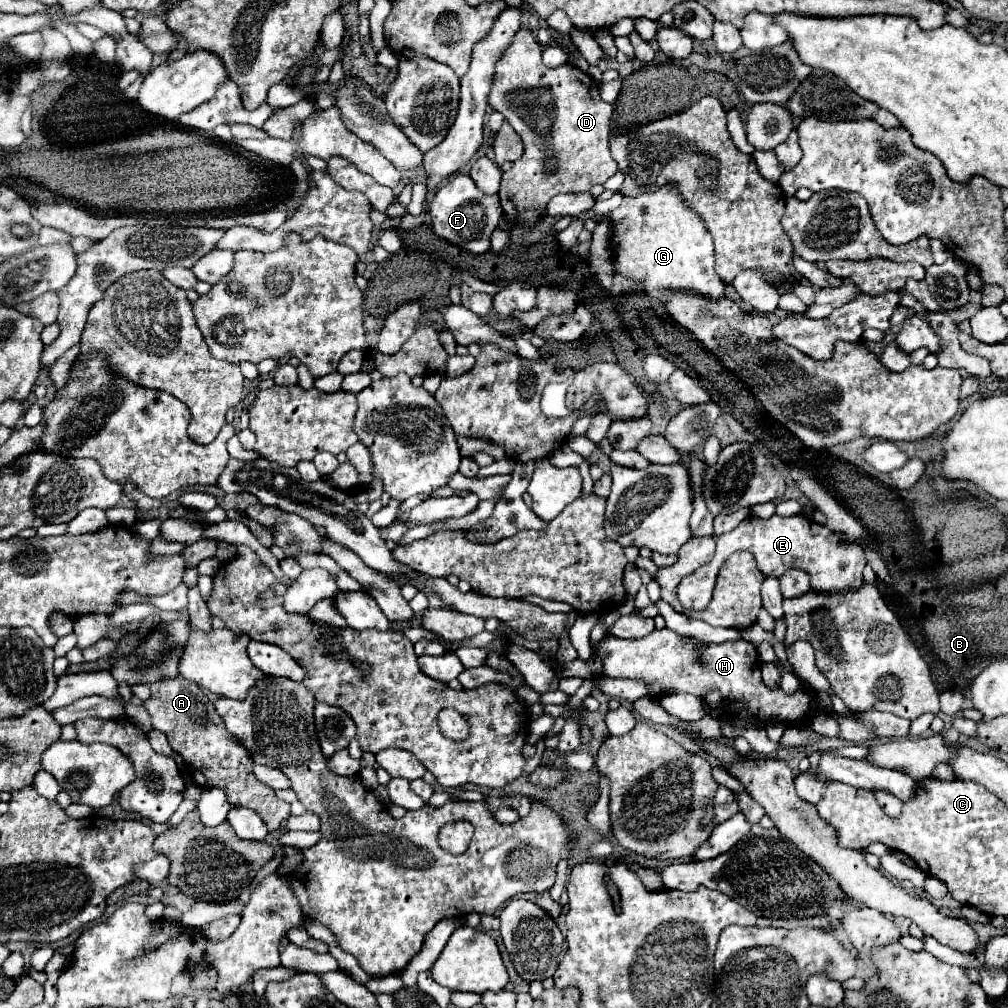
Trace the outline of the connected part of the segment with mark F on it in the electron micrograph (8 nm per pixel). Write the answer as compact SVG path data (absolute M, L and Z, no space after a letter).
M456 175L438 189L428 213L432 217L432 229L438 237L470 253L486 253L490 249L490 235L498 227L502 205L498 195L484 195L482 191L478 191L468 175Z

